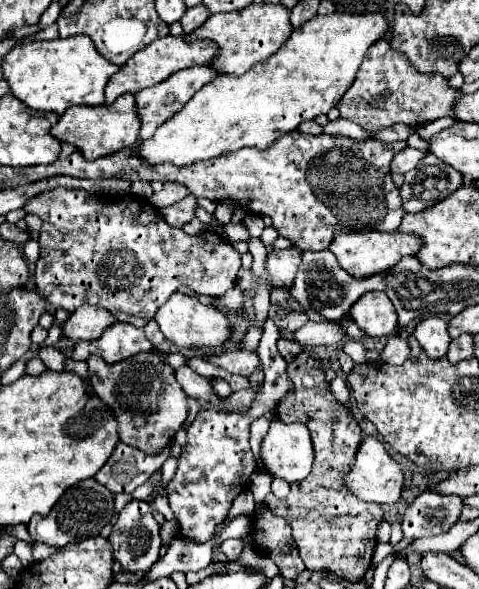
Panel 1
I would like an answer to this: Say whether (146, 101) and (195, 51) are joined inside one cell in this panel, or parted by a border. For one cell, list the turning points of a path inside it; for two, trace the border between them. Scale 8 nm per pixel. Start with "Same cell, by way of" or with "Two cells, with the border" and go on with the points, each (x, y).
Two cells, with the border (134, 95), (145, 88), (153, 87), (155, 84), (169, 79), (169, 76), (180, 72), (183, 68), (190, 68), (196, 65), (210, 65)

